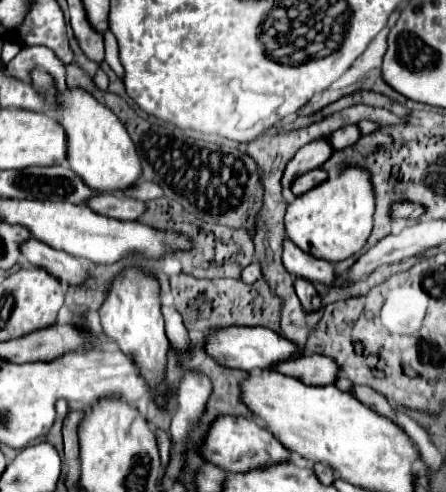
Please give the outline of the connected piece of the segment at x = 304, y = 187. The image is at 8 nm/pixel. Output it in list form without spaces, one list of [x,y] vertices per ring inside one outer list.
[[[313,169],[313,171],[307,171],[303,175],[299,175],[293,185],[291,185],[291,191],[293,195],[301,195],[301,193],[307,193],[309,189],[317,187],[319,183],[323,183],[323,179],[327,179],[327,173],[321,171],[321,169]]]

